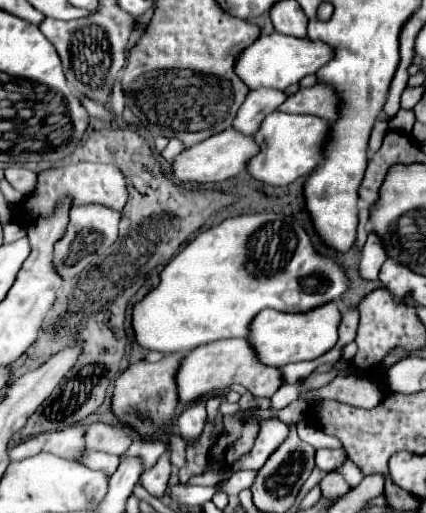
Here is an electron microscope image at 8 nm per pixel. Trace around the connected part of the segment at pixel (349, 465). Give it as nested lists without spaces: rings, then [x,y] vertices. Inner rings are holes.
[[[345,461],[337,471],[341,471],[343,475],[345,475],[345,479],[347,479],[347,483],[351,485],[351,487],[357,487],[359,483],[361,483],[361,471],[359,471],[359,467],[353,463],[353,461]]]

